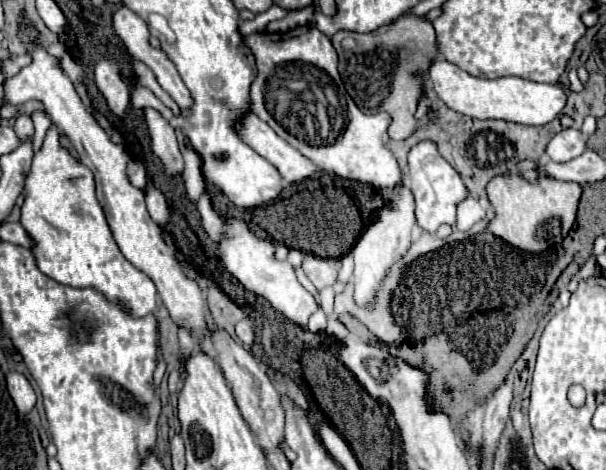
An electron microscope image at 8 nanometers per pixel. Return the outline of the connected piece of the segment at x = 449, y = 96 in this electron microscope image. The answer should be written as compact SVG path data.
M444 58L436 60L430 66L428 80L436 96L448 108L460 114L472 116L472 118L480 118L480 120L496 118L496 120L508 120L508 122L518 122L518 124L542 126L542 124L552 122L560 114L560 110L566 106L566 100L568 100L568 92L562 82L538 84L538 82L516 78L516 76L506 76L506 78L496 78L496 80L476 78Z

